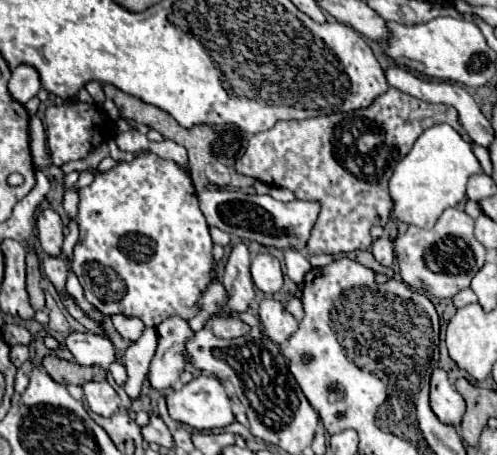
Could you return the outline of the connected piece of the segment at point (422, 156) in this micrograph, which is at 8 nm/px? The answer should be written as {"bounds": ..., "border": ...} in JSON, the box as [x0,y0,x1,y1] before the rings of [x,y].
{"bounds":[389,123,481,229],"border":[[[447,123],[427,129],[411,147],[411,151],[397,163],[389,179],[389,197],[393,201],[391,215],[399,223],[431,229],[447,207],[455,207],[465,199],[467,179],[481,173],[481,165],[473,155],[469,143]]]}

